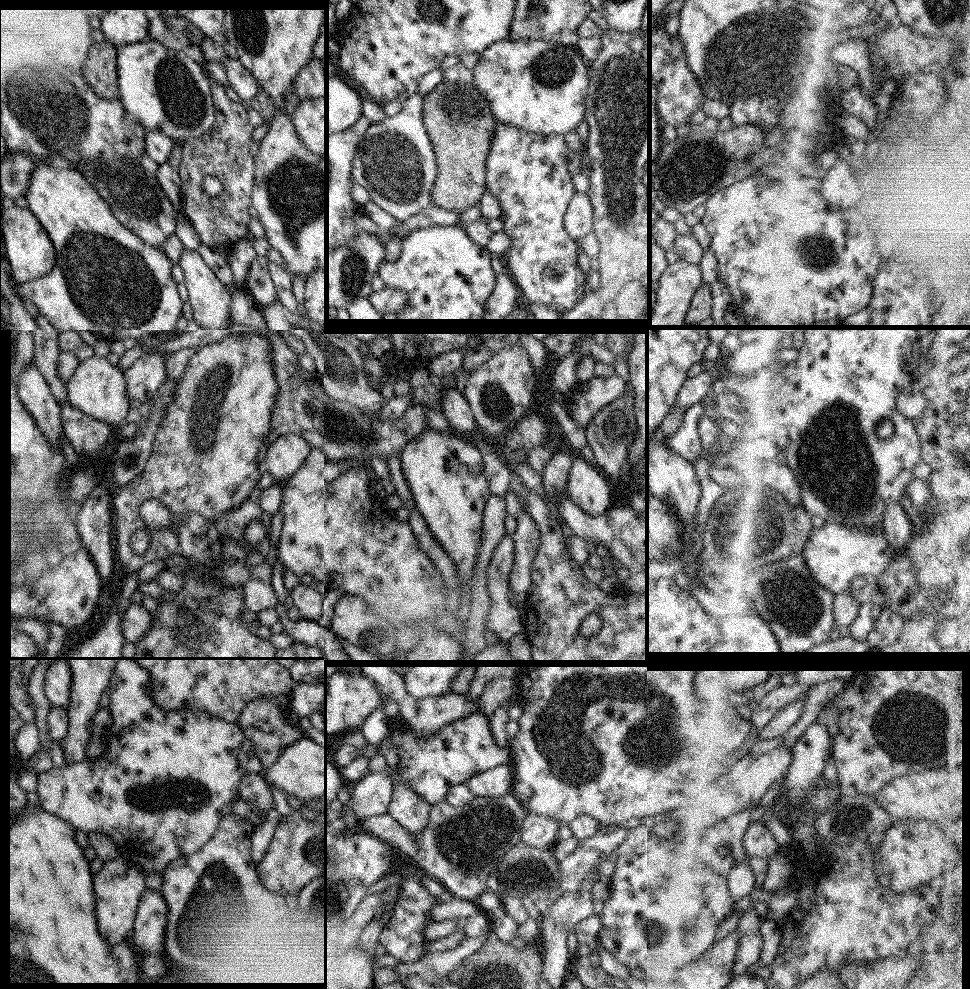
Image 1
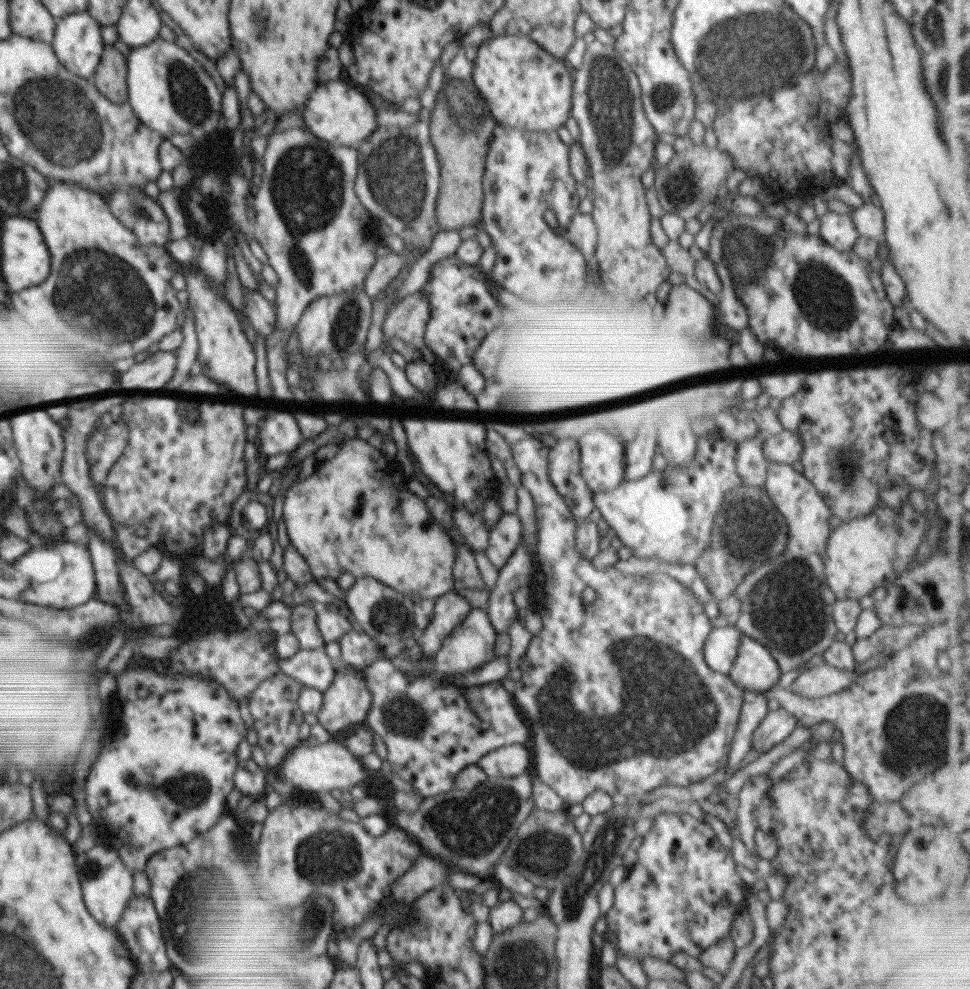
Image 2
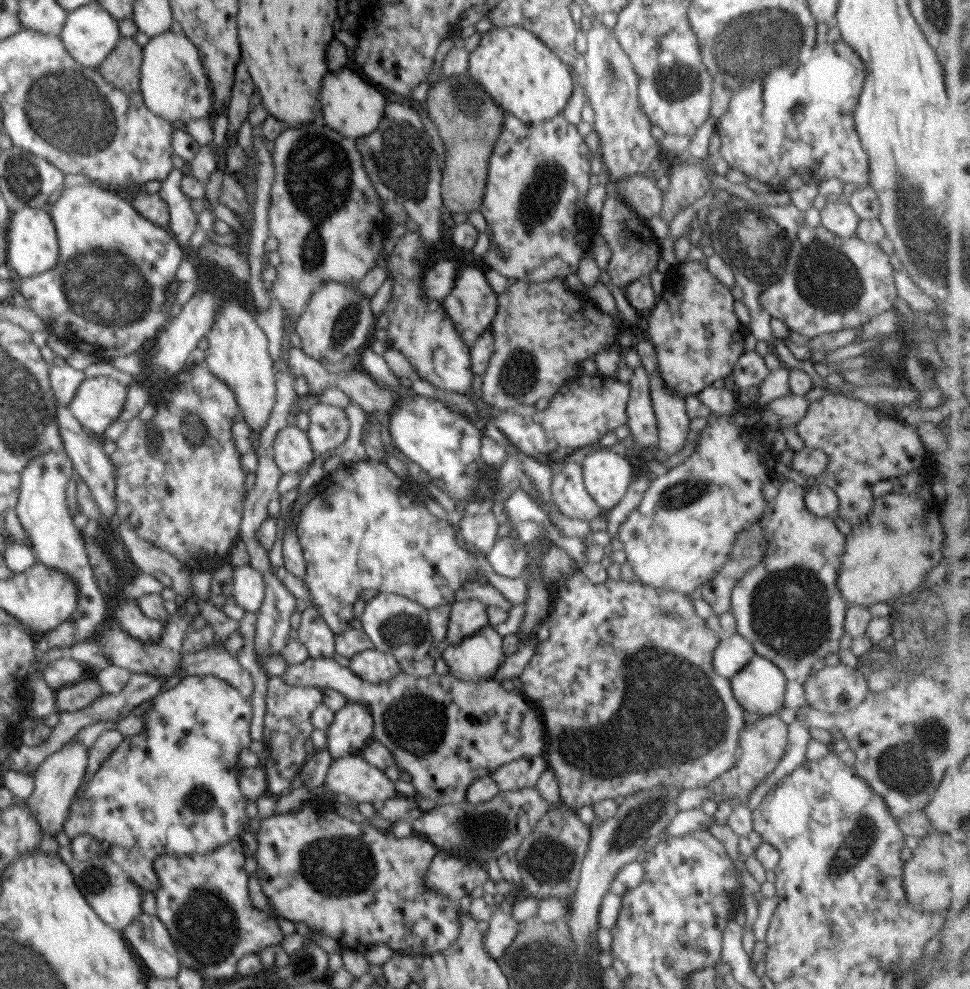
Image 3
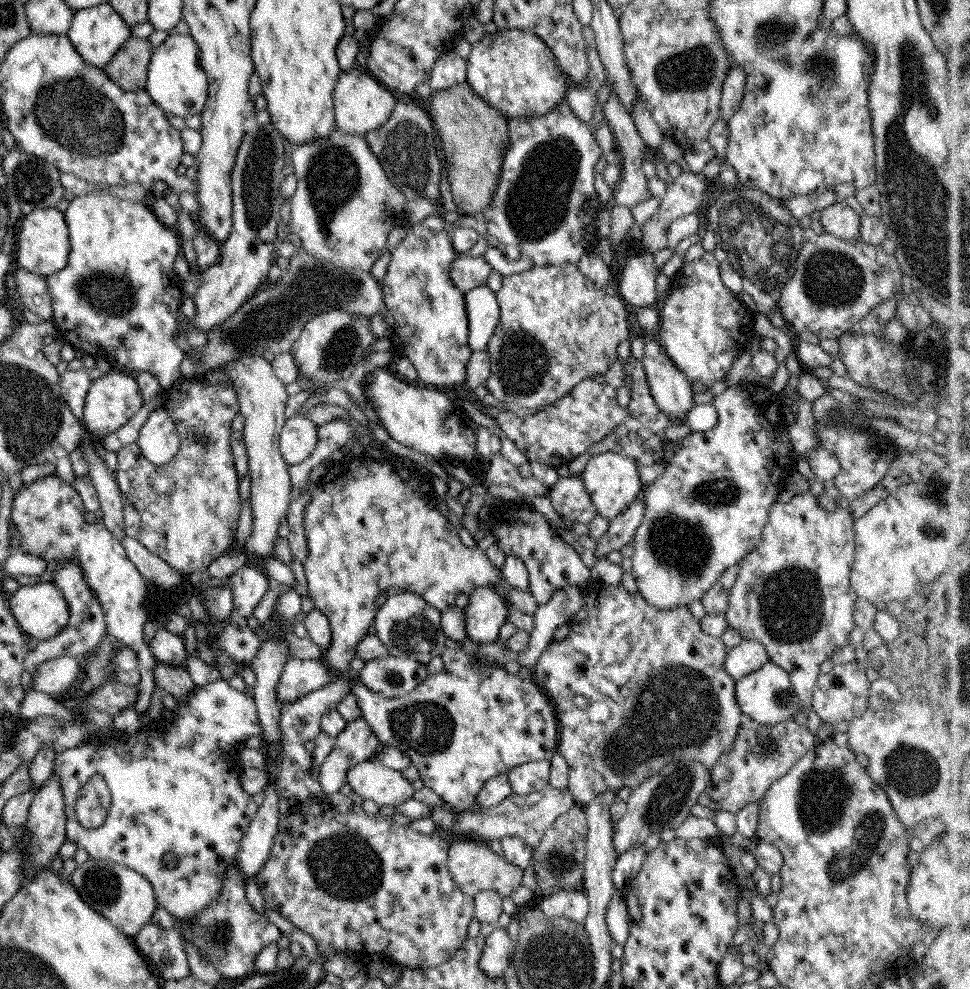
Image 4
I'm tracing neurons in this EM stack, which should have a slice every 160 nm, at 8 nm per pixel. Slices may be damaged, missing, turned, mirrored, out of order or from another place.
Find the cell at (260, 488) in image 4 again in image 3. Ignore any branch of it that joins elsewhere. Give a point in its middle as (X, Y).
(238, 354)

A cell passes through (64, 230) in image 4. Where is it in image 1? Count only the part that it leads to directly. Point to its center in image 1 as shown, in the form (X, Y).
(28, 247)

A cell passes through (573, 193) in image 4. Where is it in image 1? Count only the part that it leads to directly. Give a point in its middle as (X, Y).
(527, 172)

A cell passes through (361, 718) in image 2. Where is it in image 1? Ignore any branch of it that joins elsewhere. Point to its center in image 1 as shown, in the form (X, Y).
(351, 698)

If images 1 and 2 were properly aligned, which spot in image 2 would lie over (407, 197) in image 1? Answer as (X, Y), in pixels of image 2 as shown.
(405, 210)

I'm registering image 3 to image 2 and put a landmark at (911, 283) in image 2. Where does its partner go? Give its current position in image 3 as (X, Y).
(910, 263)

